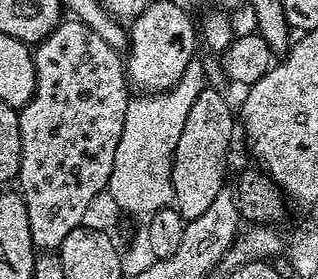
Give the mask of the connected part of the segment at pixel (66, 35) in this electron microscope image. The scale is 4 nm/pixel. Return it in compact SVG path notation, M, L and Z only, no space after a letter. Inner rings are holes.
M72 18L62 19L55 31L32 49L32 54L35 94L19 112L19 191L27 206L34 249L57 250L71 230L86 223L85 215L93 199L109 187L111 170L115 166L115 150L119 150L119 138L123 138L123 118L127 118L131 85L122 53L107 46L95 30L87 30L83 22Z

